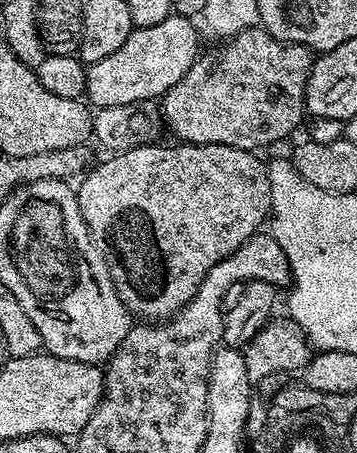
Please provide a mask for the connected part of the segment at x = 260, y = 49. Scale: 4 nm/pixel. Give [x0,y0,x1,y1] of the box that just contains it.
[162,25,314,152]

